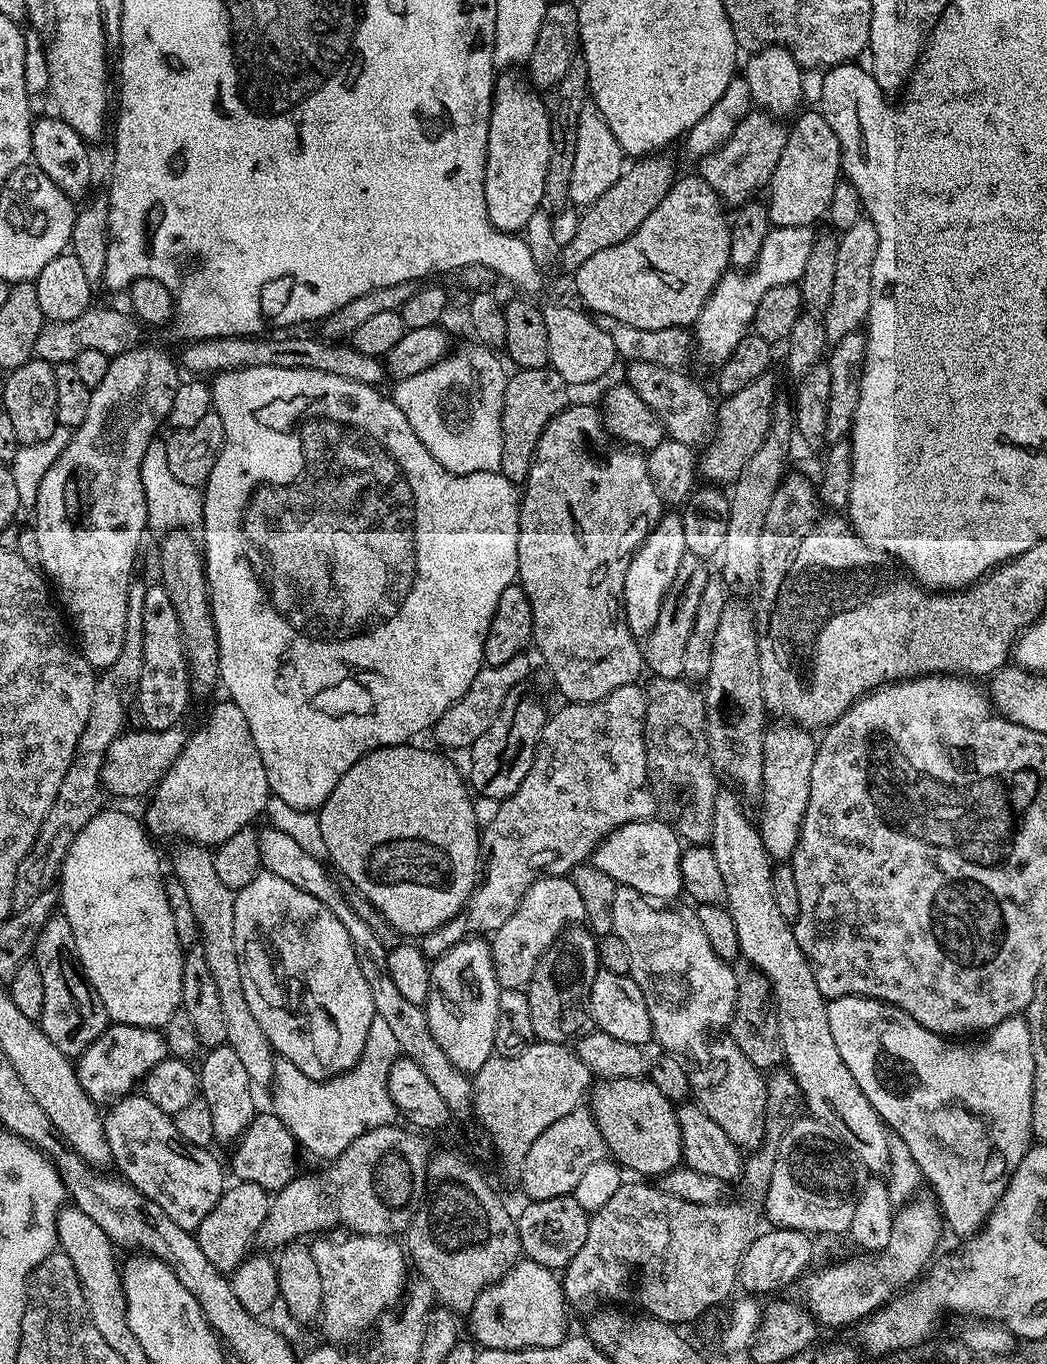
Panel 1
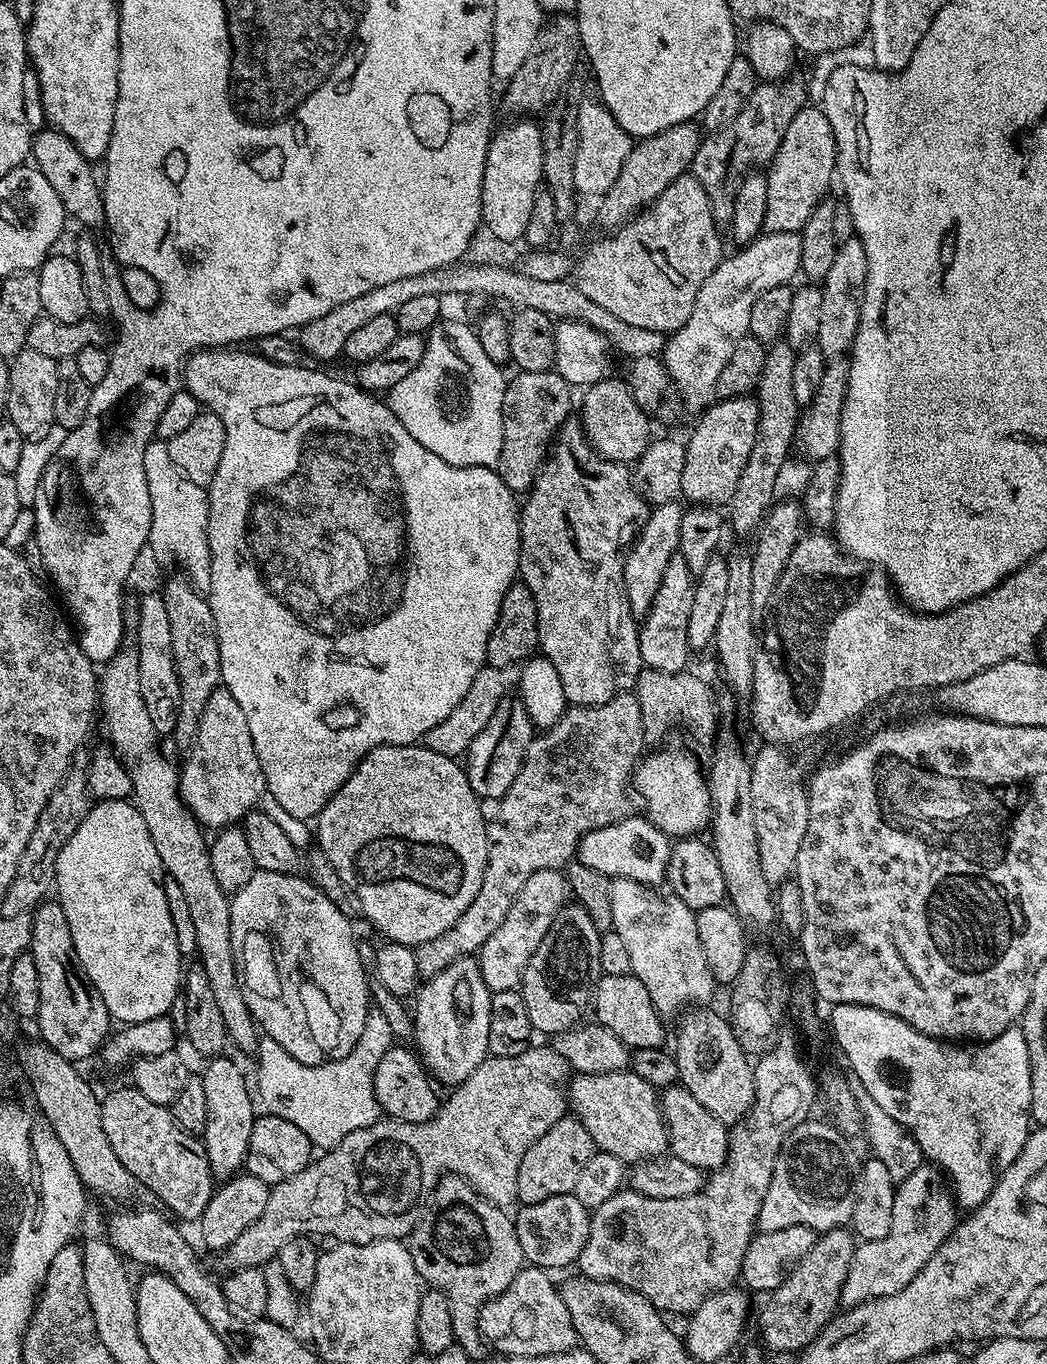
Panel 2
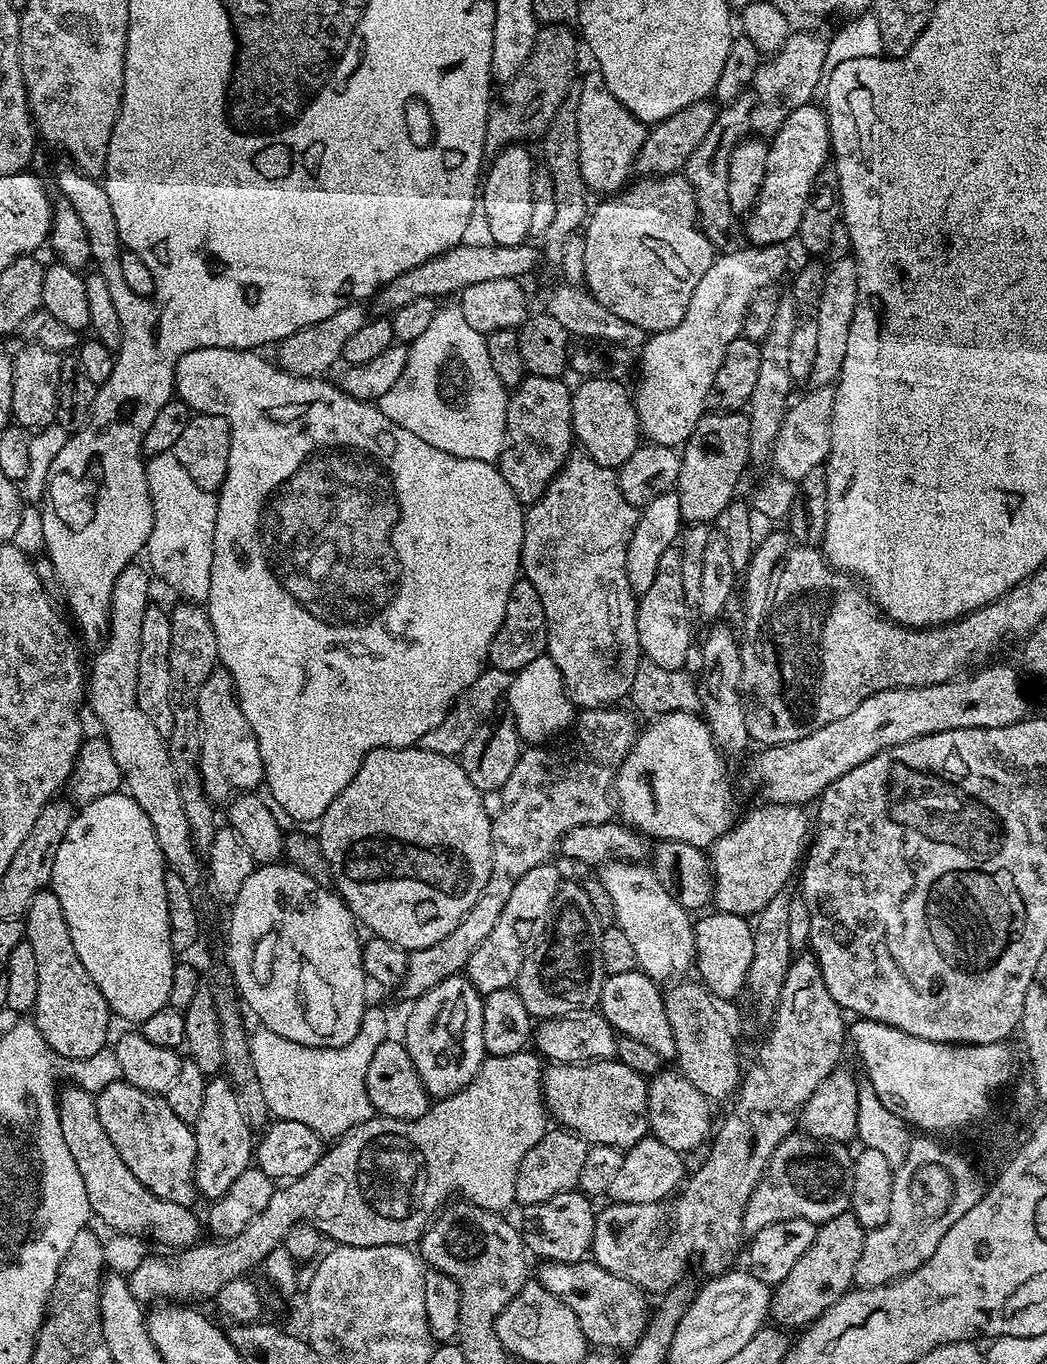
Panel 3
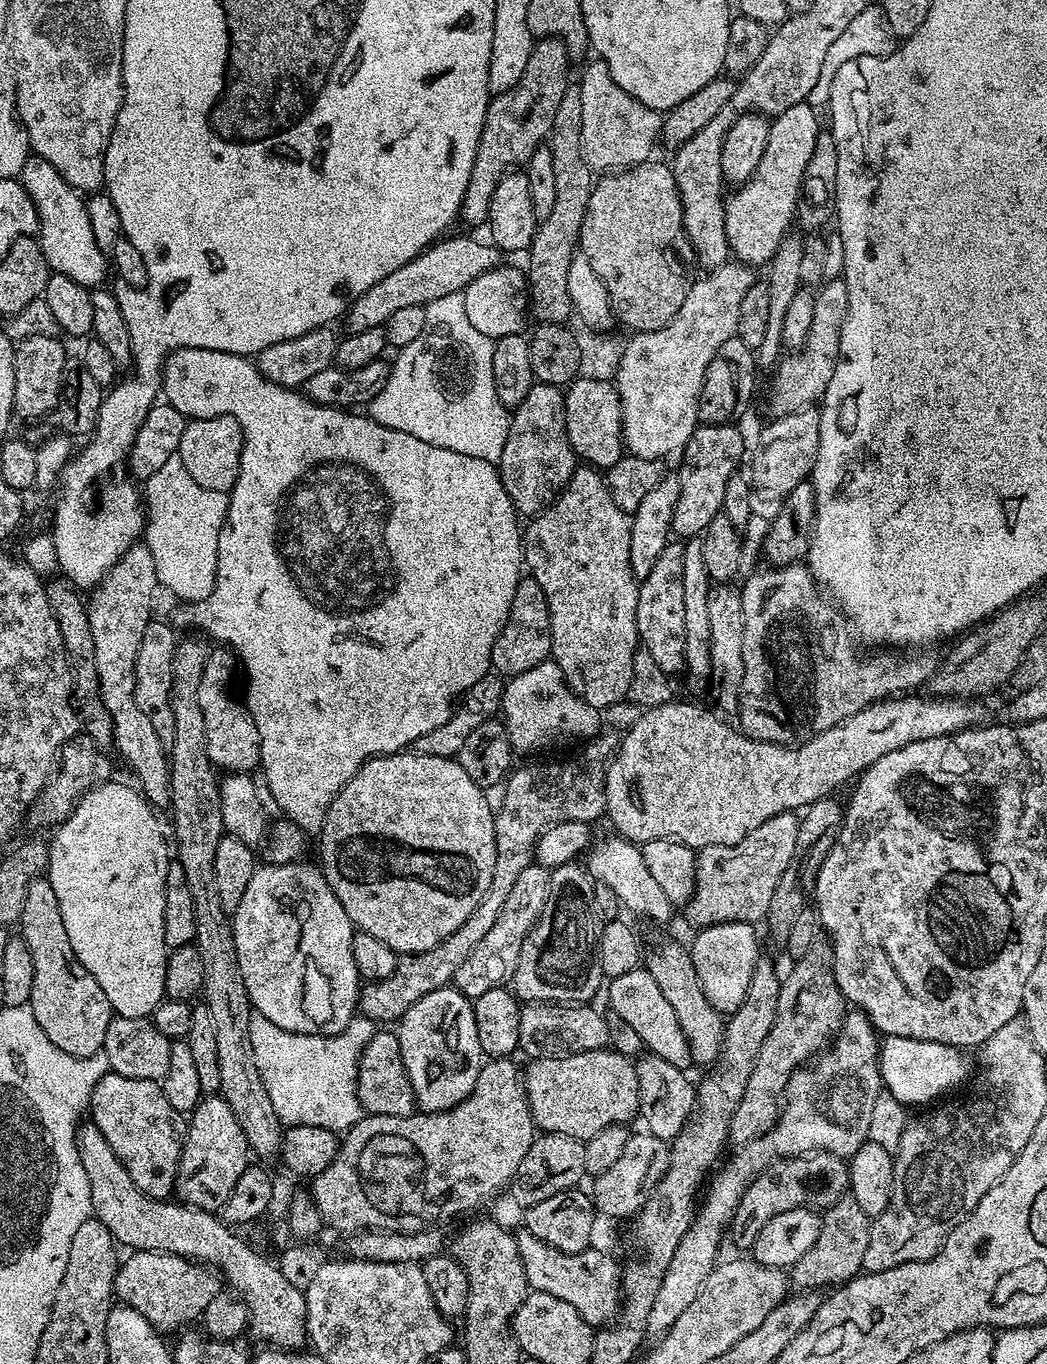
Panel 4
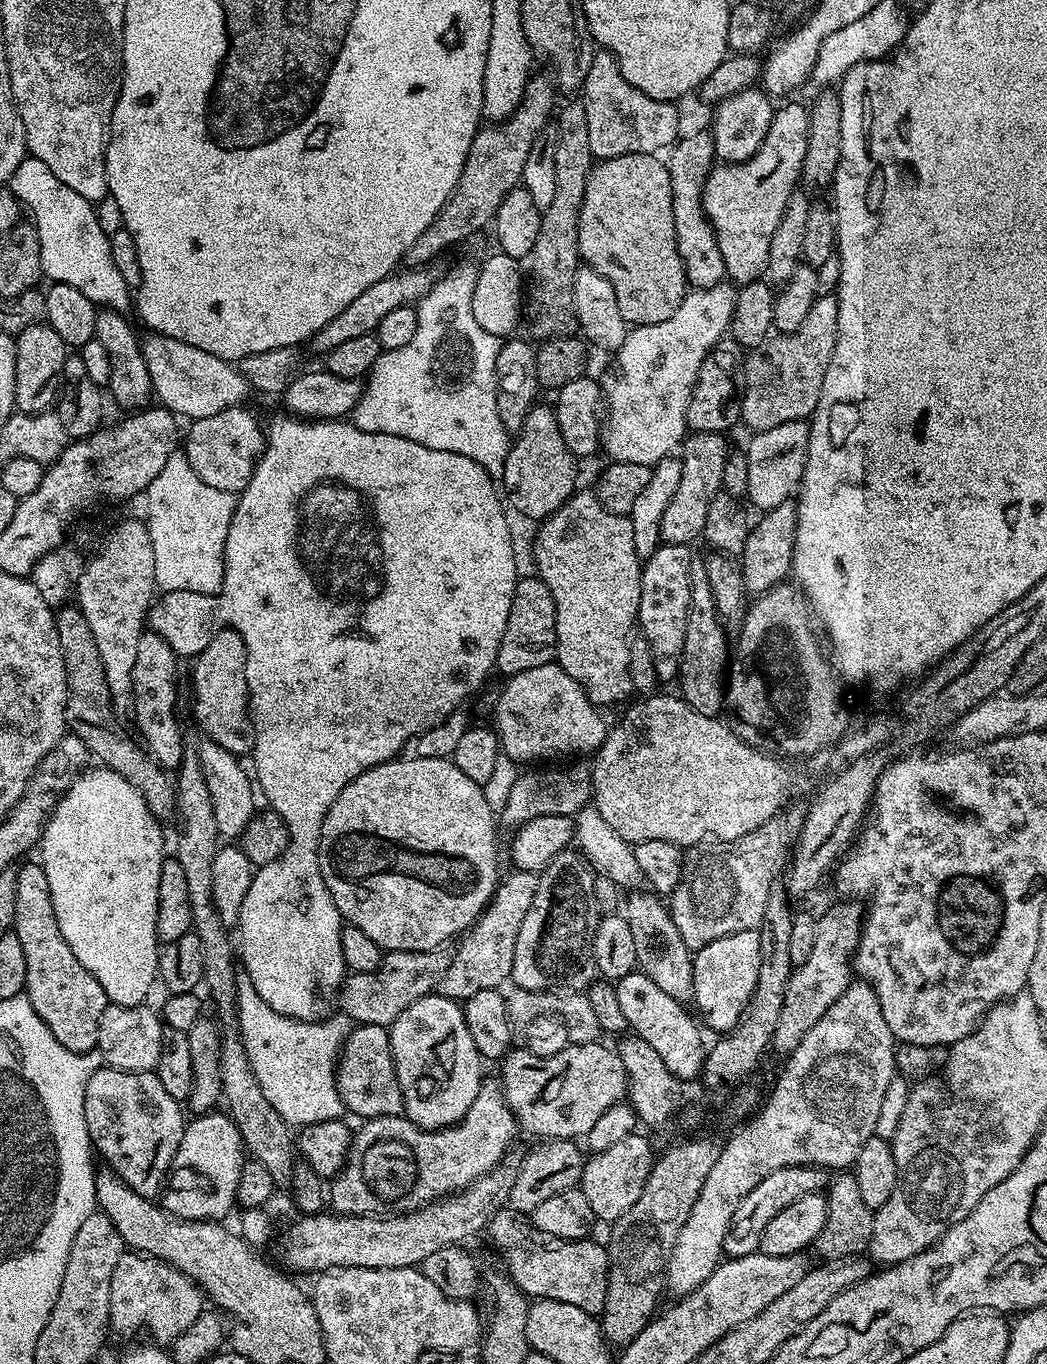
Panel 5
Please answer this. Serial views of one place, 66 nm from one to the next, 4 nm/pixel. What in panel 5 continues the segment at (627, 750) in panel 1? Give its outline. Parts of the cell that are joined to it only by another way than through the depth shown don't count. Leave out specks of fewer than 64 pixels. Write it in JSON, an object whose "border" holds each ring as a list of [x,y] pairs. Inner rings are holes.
{"border":[[[552,766],[549,768],[552,768],[549,770],[549,772],[524,772],[523,774],[520,774],[517,778],[517,781],[514,782],[514,786],[510,789],[510,796],[508,800],[506,801],[505,808],[498,813],[498,820],[501,825],[504,824],[506,827],[509,828],[509,830],[515,830],[520,827],[520,825],[525,824],[526,822],[530,822],[534,818],[542,818],[543,816],[570,816],[575,817],[577,812],[580,812],[583,810],[583,808],[589,807],[590,801],[592,800],[592,774],[591,771],[587,767],[584,768],[556,768],[560,766]],[[444,950],[434,952],[385,952],[384,961],[376,972],[345,975],[340,986],[338,1008],[343,1015],[351,1018],[357,1025],[382,1024],[390,1026],[418,998],[429,995],[439,985],[442,974],[452,961]]]}

